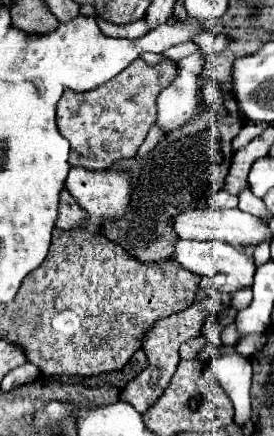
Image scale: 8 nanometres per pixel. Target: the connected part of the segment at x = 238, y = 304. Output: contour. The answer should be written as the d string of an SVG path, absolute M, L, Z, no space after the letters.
M252 287L242 288L233 294L231 299L231 305L238 310L245 309L250 305L252 298Z

